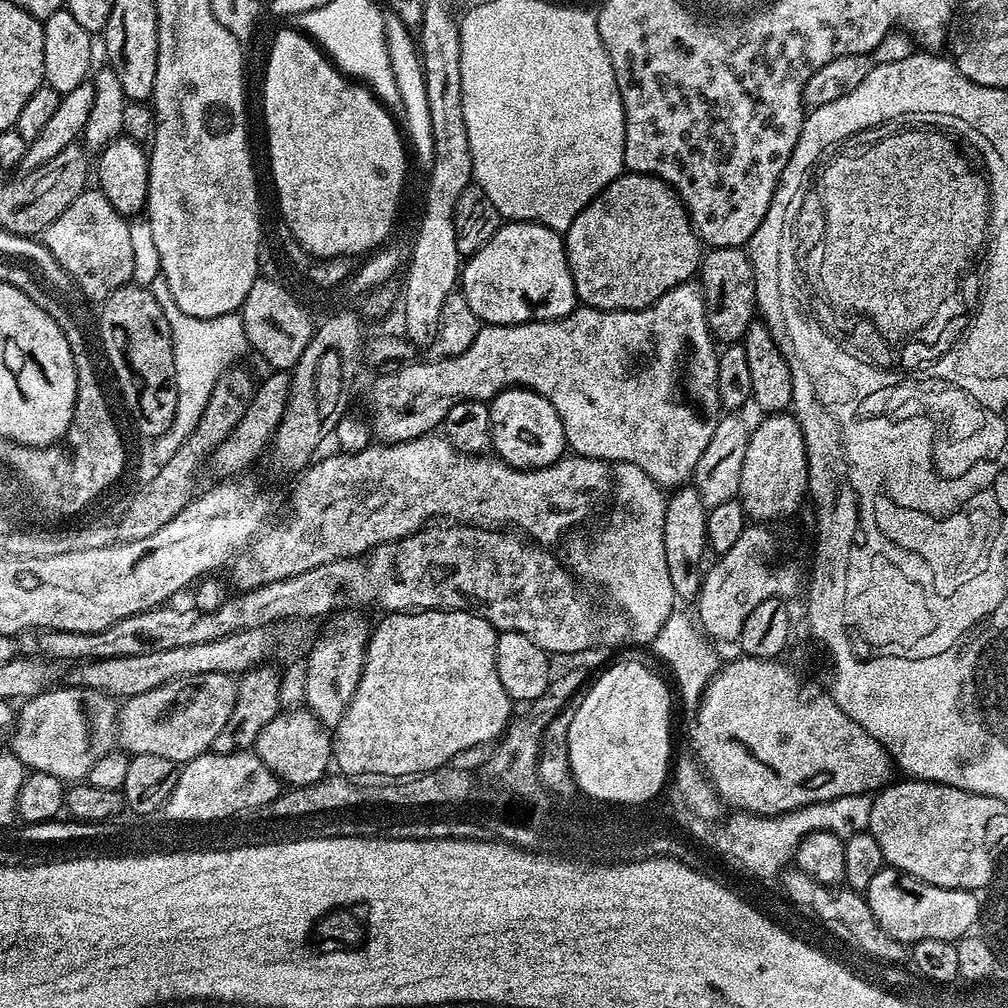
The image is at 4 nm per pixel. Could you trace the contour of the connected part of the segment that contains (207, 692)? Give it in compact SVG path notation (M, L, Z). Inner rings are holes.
M227 672L205 676L183 676L166 682L146 694L129 696L116 713L118 744L132 756L156 754L172 760L177 766L198 758L211 749L214 738L226 726L230 710L234 710L237 681Z

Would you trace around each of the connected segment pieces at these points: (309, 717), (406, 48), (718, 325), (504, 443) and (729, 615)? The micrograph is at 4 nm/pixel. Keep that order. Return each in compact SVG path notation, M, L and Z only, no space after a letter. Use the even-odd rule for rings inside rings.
M299 706L281 710L273 720L266 722L266 726L258 734L254 751L281 782L288 786L299 786L324 779L334 760L332 742L329 729L320 723L319 718L309 712L307 707Z
M383 9L382 16L390 66L392 66L392 73L394 73L398 93L400 93L402 106L404 106L404 128L407 137L408 134L410 136L408 140L411 149L412 146L414 148L417 166L422 169L422 172L428 172L431 171L433 164L433 132L430 130L429 103L426 99L425 76L421 68L418 46L413 35L412 38L410 36L407 21L401 19L395 12L395 9Z
M743 247L739 248L712 248L703 253L698 273L698 287L704 296L704 309L708 329L712 331L713 341L727 346L743 341L746 330L754 318L756 307L756 279L752 269L752 259Z
M508 388L488 404L491 451L512 468L545 468L558 462L566 452L562 418L546 398L528 388Z
M752 522L745 528L742 538L719 557L717 564L705 571L700 587L698 624L713 641L739 641L742 626L750 618L750 610L766 598L792 598L805 587L806 564L800 557L800 544L792 532L772 533L767 523Z

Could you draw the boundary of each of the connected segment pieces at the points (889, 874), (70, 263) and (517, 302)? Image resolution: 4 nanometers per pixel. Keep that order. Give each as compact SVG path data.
M886 866L874 874L866 899L874 918L895 940L915 942L922 938L942 938L956 942L966 936L971 927L981 919L982 900L975 891L963 888L939 888L921 880L915 880L894 867Z
M85 190L42 233L43 245L69 275L73 285L95 302L103 302L111 292L125 287L136 268L132 232L124 220L127 219L106 202L100 191Z
M504 222L473 256L463 261L458 281L470 310L485 324L529 324L531 320L560 320L578 307L574 278L570 274L564 237L541 224Z

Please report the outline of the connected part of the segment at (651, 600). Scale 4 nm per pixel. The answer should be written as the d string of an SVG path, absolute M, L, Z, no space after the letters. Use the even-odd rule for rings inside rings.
M622 463L614 468L614 496L615 492L616 505L608 516L604 540L578 545L566 564L577 580L601 588L621 608L617 609L630 621L633 637L641 636L652 642L664 624L673 619L672 607L678 604L674 586L670 586L670 570L666 570L666 492L652 481L646 470Z

